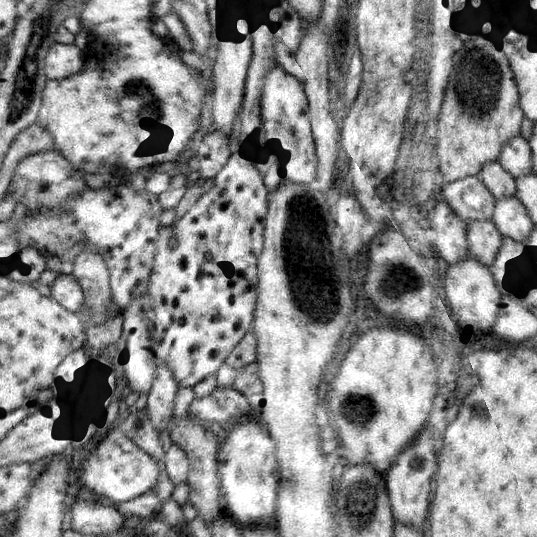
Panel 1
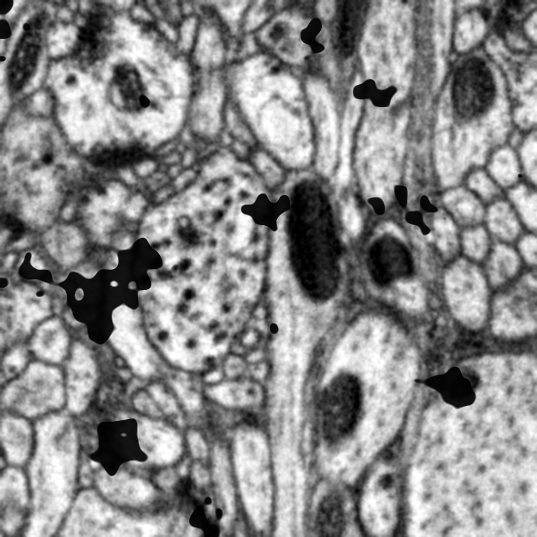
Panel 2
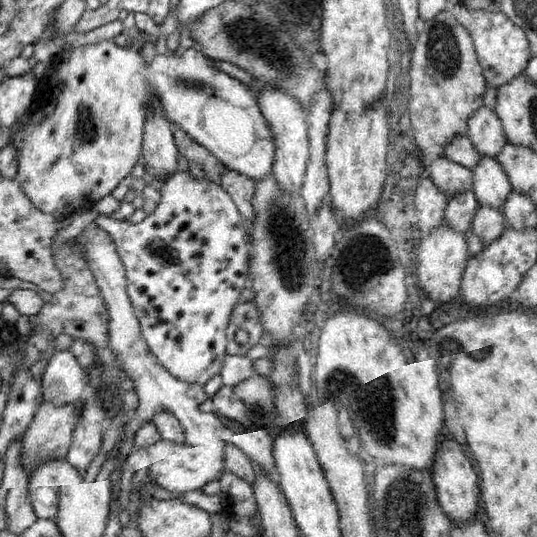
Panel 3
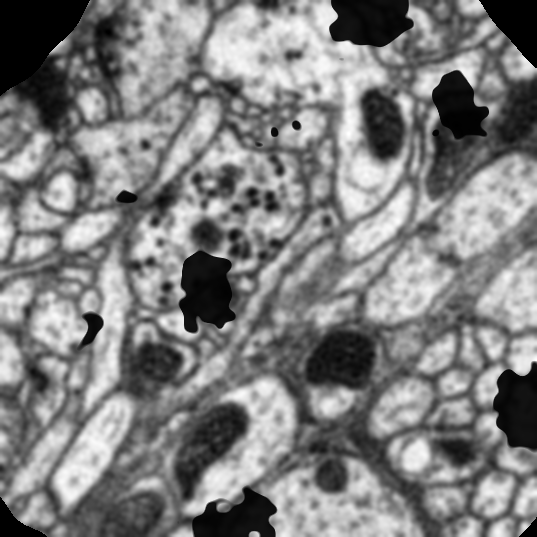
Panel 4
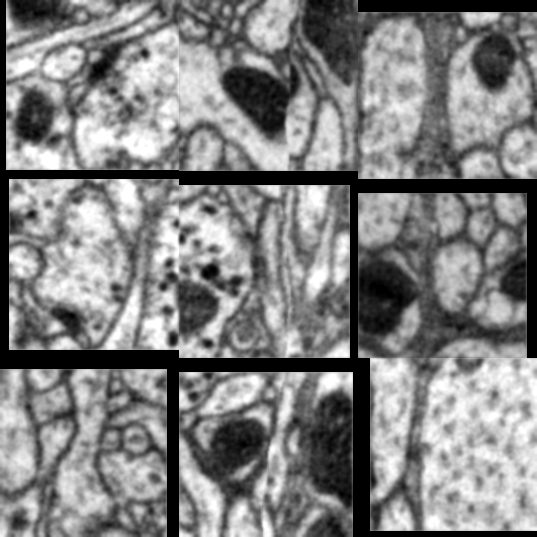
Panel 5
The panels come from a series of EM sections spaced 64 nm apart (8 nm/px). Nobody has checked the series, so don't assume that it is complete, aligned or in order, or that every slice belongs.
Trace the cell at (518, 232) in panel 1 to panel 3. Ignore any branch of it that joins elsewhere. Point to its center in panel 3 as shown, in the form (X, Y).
(491, 185)

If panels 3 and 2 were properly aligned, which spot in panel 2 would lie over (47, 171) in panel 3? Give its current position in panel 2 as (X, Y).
(88, 113)

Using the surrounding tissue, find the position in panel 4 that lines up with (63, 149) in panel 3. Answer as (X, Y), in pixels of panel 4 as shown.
(254, 35)

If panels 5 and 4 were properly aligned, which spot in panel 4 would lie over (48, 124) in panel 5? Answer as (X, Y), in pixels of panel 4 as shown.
(199, 8)

